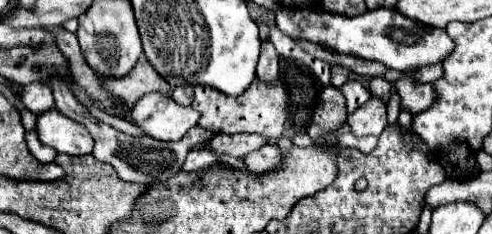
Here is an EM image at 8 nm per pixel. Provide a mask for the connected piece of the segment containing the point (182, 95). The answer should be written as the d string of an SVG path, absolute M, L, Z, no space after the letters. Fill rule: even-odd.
M182 86L182 88L174 88L172 90L172 98L182 106L190 106L192 104L192 96L194 96L194 88L192 86Z

